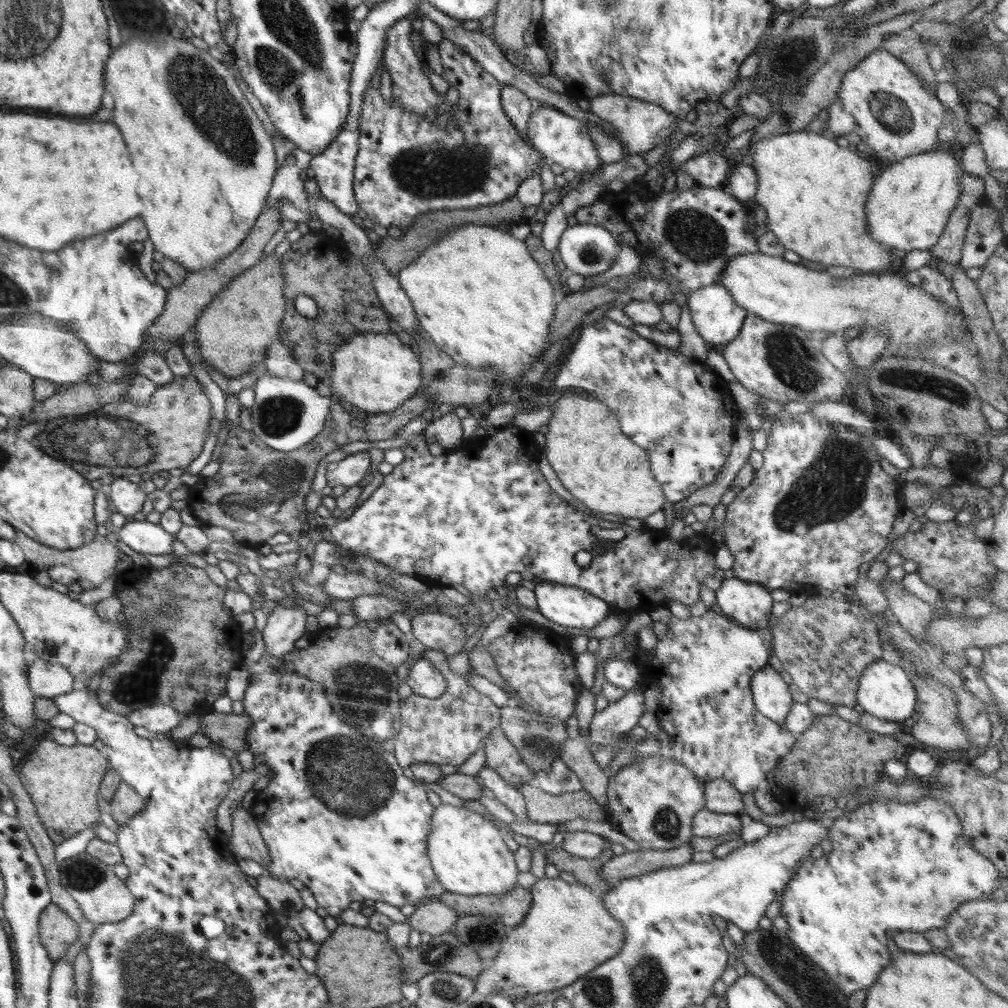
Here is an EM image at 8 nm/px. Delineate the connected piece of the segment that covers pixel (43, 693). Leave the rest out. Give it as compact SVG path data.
M38 658L30 664L29 685L39 698L50 699L78 688L76 678L64 665Z

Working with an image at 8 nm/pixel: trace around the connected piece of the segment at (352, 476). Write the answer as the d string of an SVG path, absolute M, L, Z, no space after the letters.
M359 451L346 455L338 462L330 462L325 468L327 485L332 488L334 486L348 488L358 484L369 471L372 456L371 451Z

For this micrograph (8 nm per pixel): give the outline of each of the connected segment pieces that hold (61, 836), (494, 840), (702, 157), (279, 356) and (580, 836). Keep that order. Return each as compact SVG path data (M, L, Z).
M52 740L40 741L38 748L20 765L20 782L31 796L35 811L54 844L58 845L74 834L100 824L96 796L110 766L108 758L94 746L77 743L68 747Z
M437 806L428 835L428 856L438 882L447 892L458 895L500 896L515 888L518 868L503 836L492 821L466 807Z
M712 153L696 155L691 160L688 160L684 165L680 167L686 175L689 175L696 183L703 185L704 187L720 187L723 180L727 176L729 170L729 161L723 157L723 153Z
M280 340L274 341L267 347L264 364L268 375L292 378L292 380L303 380L302 378L304 378L305 370L291 356L290 349L284 346Z
M566 831L562 849L580 858L596 858L604 848L610 848L611 841L602 835L588 831Z

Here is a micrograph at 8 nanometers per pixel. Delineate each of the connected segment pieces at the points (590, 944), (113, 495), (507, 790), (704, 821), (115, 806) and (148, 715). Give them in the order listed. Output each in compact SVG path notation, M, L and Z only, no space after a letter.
M544 877L538 879L530 889L532 904L526 912L525 920L520 924L504 931L500 939L500 950L496 958L488 964L484 972L480 972L475 981L476 992L489 995L504 995L506 999L521 1007L522 999L538 992L552 992L579 982L590 970L594 970L599 964L606 962L612 956L616 956L624 946L624 925L620 920L612 916L604 907L601 893L587 885L576 882L570 884L560 877Z
M126 477L112 479L110 488L109 498L113 502L113 508L129 519L147 502L146 492L142 492L136 483L130 482Z
M486 764L477 774L484 786L489 788L495 794L495 798L514 813L517 820L528 818L524 797L514 788L514 785L508 784Z
M706 808L698 811L692 820L692 832L701 837L718 837L728 833L740 833L739 814L715 813Z
M121 781L110 800L111 814L118 826L123 827L133 816L142 812L148 801L135 788Z
M154 705L135 710L128 719L134 726L144 726L152 734L166 734L182 722L183 716L170 705Z

